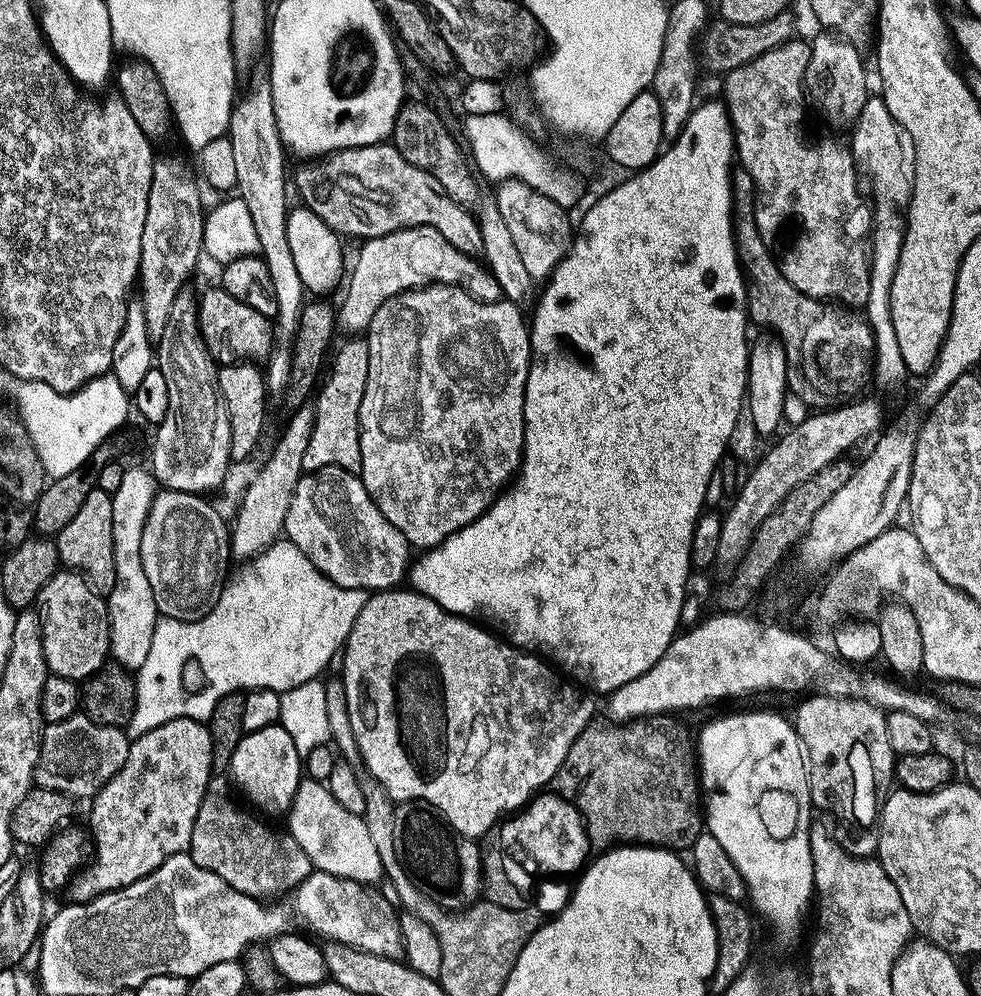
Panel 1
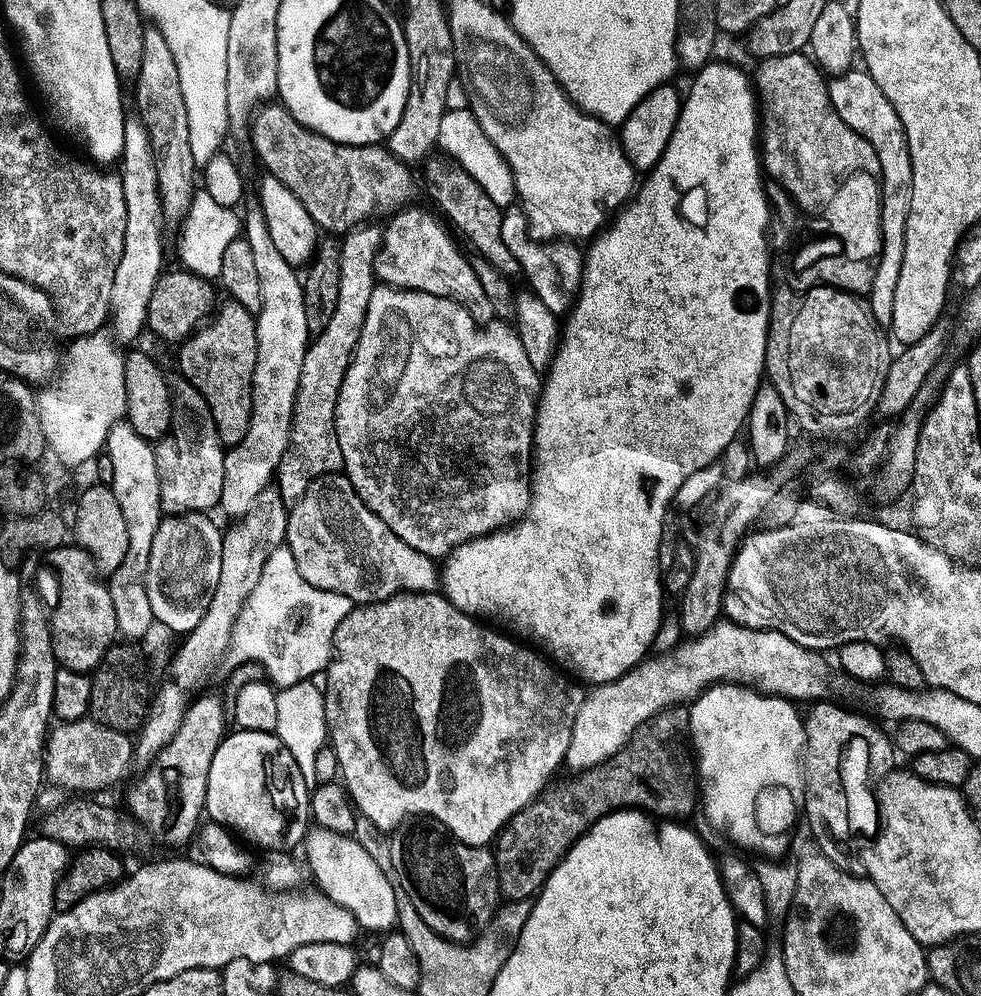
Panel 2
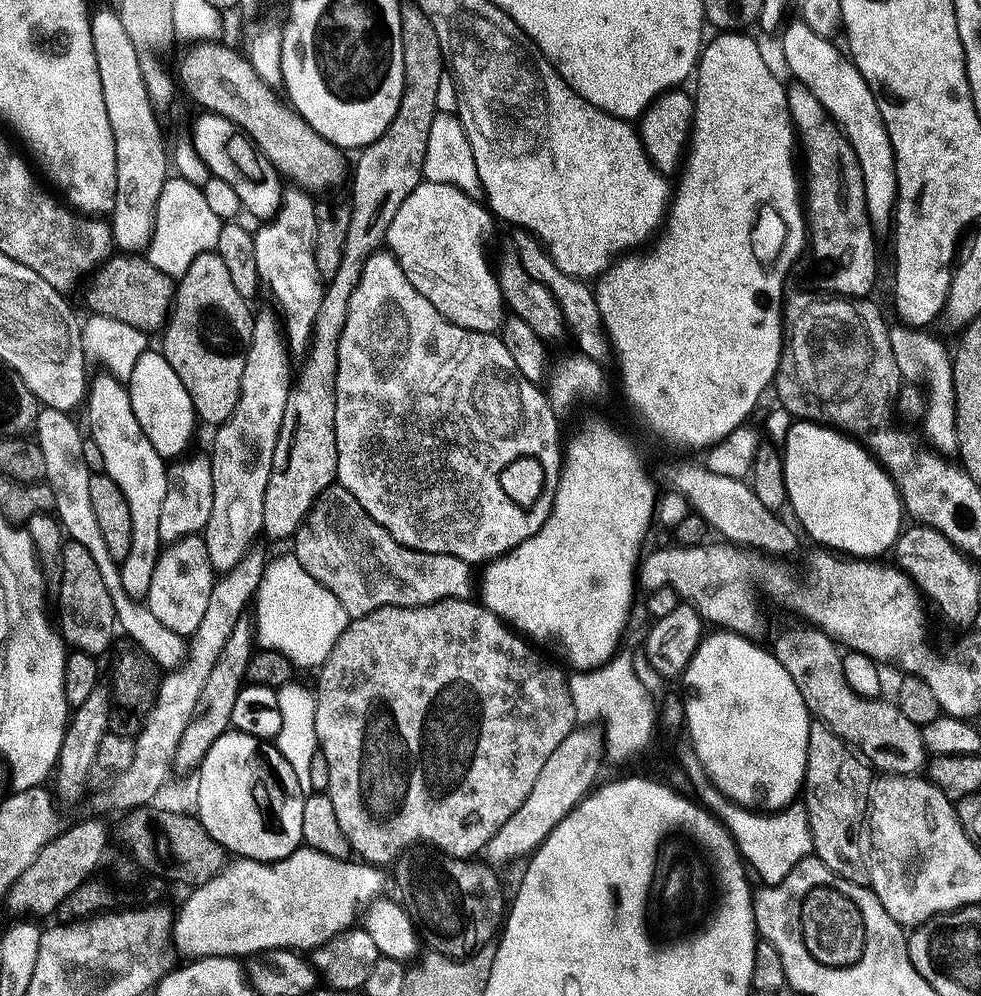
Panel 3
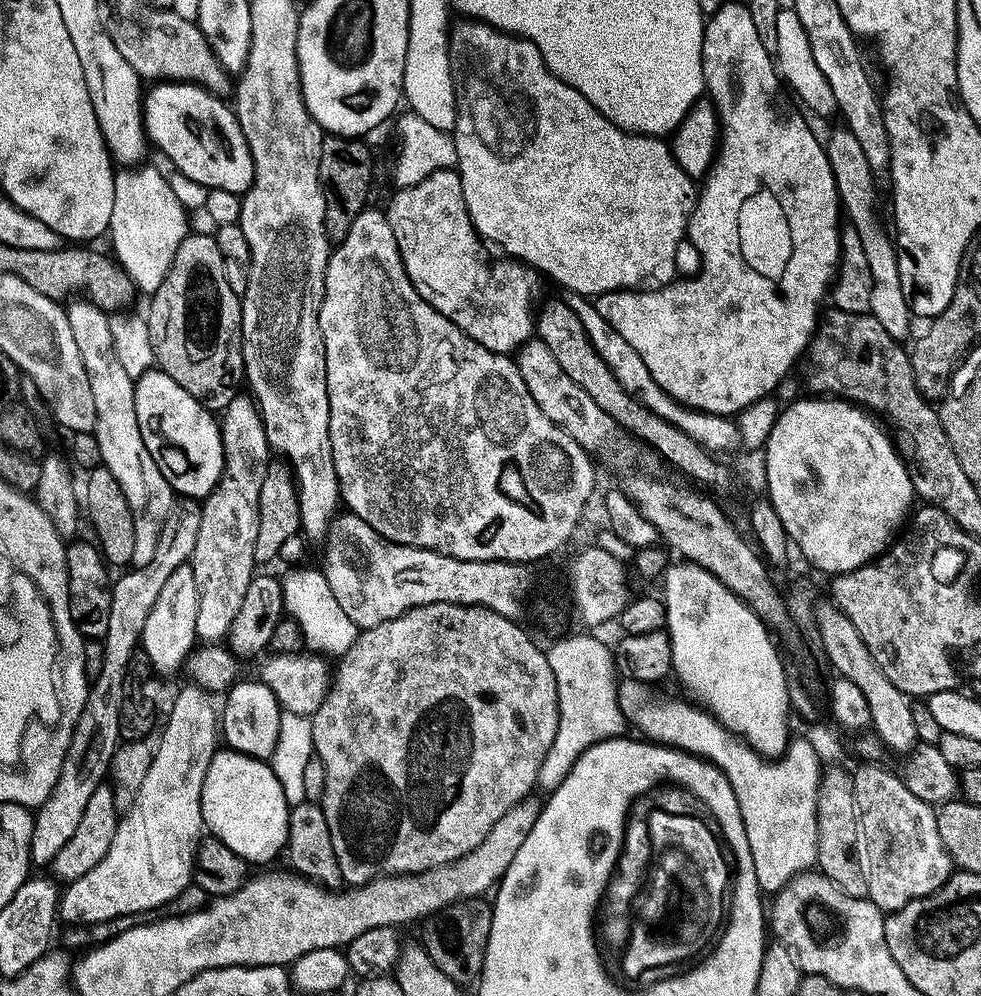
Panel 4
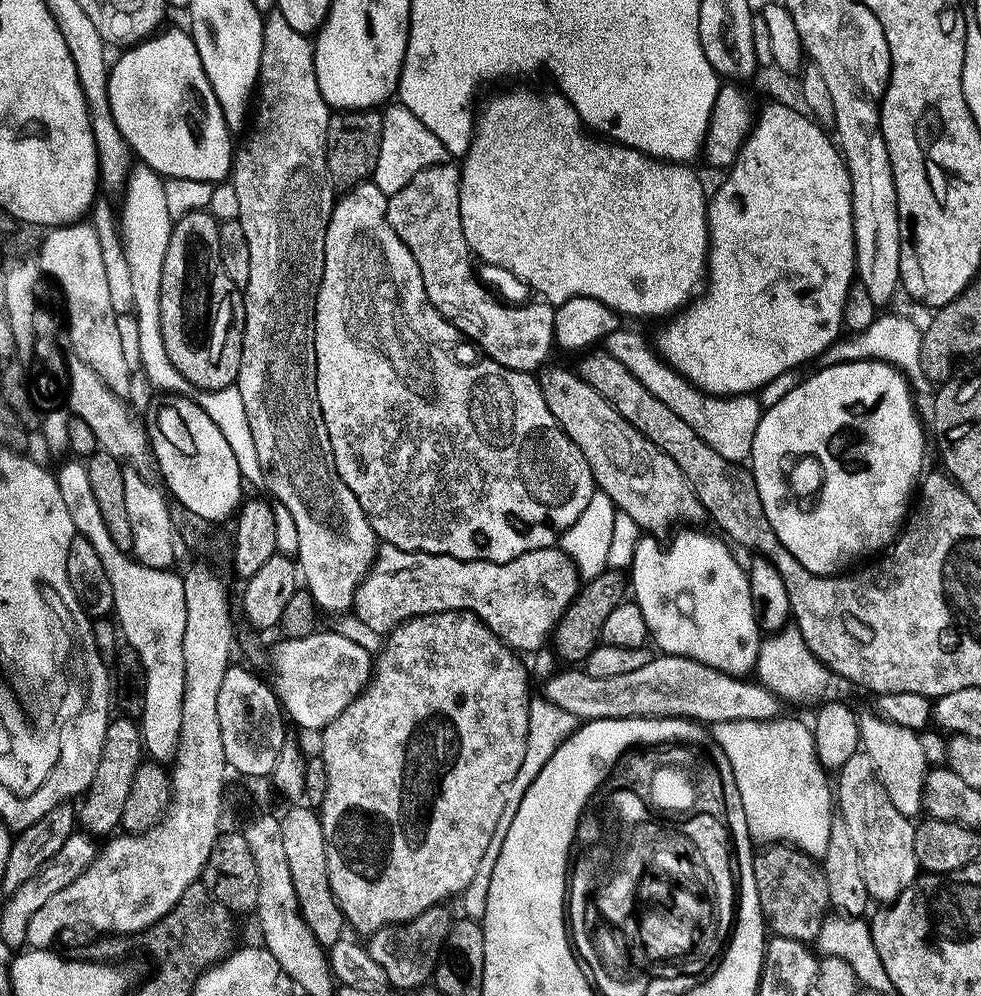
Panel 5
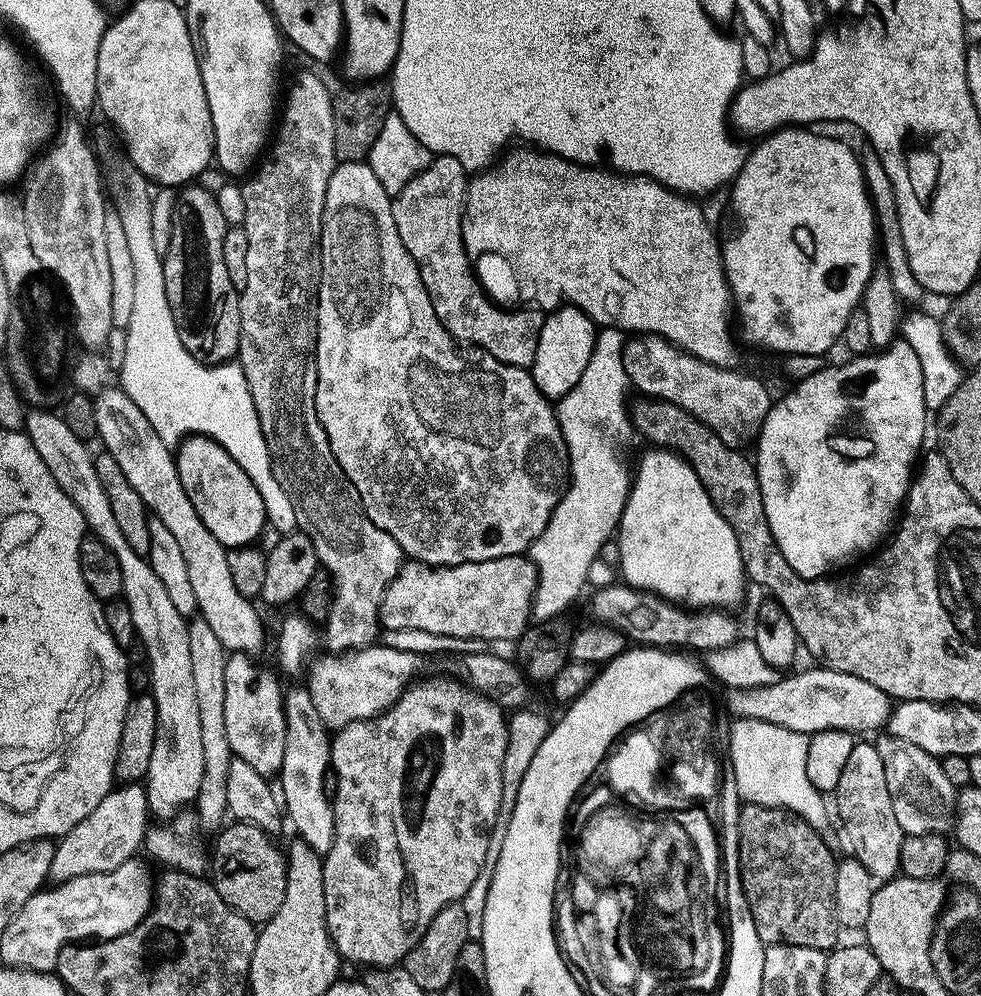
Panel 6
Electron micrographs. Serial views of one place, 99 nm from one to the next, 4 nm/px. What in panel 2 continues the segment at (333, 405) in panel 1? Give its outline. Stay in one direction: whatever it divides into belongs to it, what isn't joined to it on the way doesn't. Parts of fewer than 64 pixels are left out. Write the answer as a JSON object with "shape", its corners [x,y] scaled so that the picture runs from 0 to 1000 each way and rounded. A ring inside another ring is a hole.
{"shape":[[[368,228],[350,238],[347,245],[345,303],[334,325],[314,347],[312,363],[308,367],[306,396],[302,402],[302,420],[298,425],[298,447],[285,465],[283,475],[283,493],[294,504],[307,502],[324,480],[351,474],[351,456],[344,429],[347,400],[363,357],[377,299],[385,288],[382,261],[391,245],[391,229],[379,228]]]}

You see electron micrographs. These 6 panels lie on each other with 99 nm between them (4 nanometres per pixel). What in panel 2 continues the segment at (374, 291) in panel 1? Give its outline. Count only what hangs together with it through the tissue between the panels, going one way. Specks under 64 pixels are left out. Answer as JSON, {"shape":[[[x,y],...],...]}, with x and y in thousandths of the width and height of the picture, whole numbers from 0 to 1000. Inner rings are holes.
{"shape":[[[417,207],[405,212],[397,220],[401,221],[393,225],[391,245],[382,261],[384,282],[407,292],[456,297],[458,301],[481,307],[485,300],[488,302],[492,298],[493,292],[483,275],[478,258],[469,254],[464,243],[457,238],[458,230],[448,220],[444,222],[438,214],[424,208]]]}

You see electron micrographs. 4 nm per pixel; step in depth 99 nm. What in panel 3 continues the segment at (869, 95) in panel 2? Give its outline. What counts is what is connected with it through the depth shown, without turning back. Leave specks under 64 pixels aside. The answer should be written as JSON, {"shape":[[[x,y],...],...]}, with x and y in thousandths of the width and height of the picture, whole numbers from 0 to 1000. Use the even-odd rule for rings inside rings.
{"shape":[[[819,22],[804,23],[798,29],[799,60],[812,76],[814,83],[834,98],[845,117],[860,130],[860,136],[871,147],[879,167],[881,183],[885,190],[887,220],[892,234],[899,238],[908,234],[913,215],[913,156],[897,113],[889,87],[879,78],[872,64],[859,51],[851,48],[849,41],[836,37]]]}

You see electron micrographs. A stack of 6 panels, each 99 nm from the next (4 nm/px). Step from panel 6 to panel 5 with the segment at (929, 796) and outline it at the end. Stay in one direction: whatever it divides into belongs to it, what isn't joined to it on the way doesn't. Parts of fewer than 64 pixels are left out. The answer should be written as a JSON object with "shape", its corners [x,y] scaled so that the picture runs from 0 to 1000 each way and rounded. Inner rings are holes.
{"shape":[[[892,714],[877,719],[877,746],[879,753],[891,765],[897,778],[897,786],[901,788],[903,797],[909,808],[924,820],[934,821],[941,816],[942,794],[946,785],[948,768],[937,738],[929,735],[924,729],[917,729],[909,723],[902,723]],[[890,715],[890,716],[889,716]]]}

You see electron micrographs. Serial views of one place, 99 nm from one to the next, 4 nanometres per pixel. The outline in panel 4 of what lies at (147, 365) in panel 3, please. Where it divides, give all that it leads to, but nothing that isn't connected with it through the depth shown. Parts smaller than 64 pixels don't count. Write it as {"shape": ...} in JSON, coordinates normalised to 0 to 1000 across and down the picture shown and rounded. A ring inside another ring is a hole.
{"shape":[[[162,371],[151,373],[139,382],[137,408],[141,412],[141,428],[153,452],[153,460],[161,464],[161,472],[173,484],[180,499],[193,498],[207,504],[224,487],[228,478],[228,435],[226,426],[208,407],[203,406],[173,376]]]}

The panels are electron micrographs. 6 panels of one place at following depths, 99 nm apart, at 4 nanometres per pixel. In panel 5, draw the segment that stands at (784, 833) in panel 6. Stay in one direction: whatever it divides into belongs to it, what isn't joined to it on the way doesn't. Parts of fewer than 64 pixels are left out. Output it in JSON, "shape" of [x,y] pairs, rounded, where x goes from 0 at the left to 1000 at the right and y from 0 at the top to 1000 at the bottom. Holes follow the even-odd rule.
{"shape":[[[788,847],[776,855],[779,856],[771,859],[771,885],[782,931],[797,942],[833,945],[848,912],[839,870],[829,860],[802,847]]]}

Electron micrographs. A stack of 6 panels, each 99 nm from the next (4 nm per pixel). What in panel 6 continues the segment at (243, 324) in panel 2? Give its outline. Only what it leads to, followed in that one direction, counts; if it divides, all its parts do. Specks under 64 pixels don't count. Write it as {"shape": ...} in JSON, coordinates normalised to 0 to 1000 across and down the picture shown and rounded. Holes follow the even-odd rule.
{"shape":[[[192,187],[179,198],[179,213],[176,215],[176,235],[167,257],[169,299],[175,308],[179,326],[190,351],[206,365],[219,367],[240,362],[245,355],[247,339],[247,311],[243,285],[236,282],[232,261],[228,258],[228,244],[232,241],[234,226],[224,210],[224,202],[205,187]]]}

